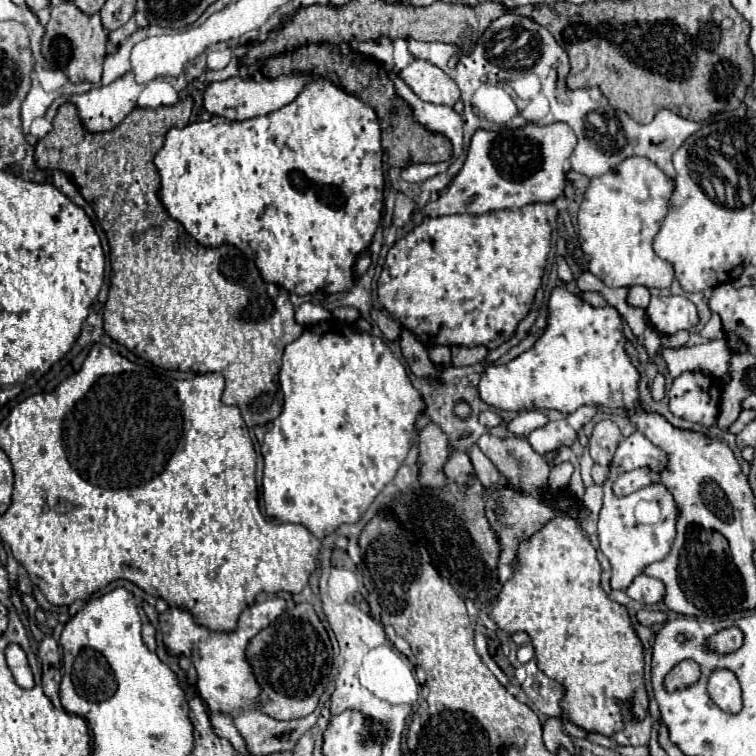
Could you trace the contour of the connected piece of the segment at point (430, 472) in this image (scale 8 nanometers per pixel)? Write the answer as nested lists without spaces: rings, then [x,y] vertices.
[[[430,422],[422,428],[418,438],[418,450],[418,482],[426,488],[442,488],[446,484],[446,474],[442,468],[450,456],[450,440],[436,422]]]

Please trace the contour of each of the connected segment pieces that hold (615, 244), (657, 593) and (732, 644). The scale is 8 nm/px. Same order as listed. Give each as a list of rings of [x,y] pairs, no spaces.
[[[630,156],[610,168],[606,174],[592,178],[578,210],[578,236],[582,252],[588,254],[588,270],[598,276],[606,286],[630,288],[642,284],[646,288],[670,288],[674,280],[674,266],[654,254],[652,240],[668,214],[672,192],[674,182],[654,162],[640,156]]]
[[[640,574],[626,588],[626,594],[640,604],[656,604],[656,602],[662,602],[664,584],[656,578],[648,578],[646,574]]]
[[[736,626],[726,628],[718,632],[718,636],[710,638],[710,650],[716,650],[716,652],[734,652],[740,646],[742,646],[742,632]]]

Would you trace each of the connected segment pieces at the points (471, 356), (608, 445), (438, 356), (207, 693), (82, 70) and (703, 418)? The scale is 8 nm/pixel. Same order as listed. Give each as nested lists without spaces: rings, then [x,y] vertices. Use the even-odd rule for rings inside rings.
[[[454,346],[452,348],[452,362],[448,366],[471,366],[476,364],[476,362],[482,362],[486,358],[486,354],[488,354],[486,346],[474,346],[474,348]]]
[[[602,420],[594,426],[594,432],[590,436],[588,452],[596,464],[608,466],[612,462],[612,456],[622,440],[622,434],[618,426],[612,420]]]
[[[434,346],[428,350],[428,356],[434,358],[434,362],[450,362],[450,348],[448,346]]]
[[[268,598],[260,604],[248,606],[240,620],[238,628],[230,634],[226,632],[212,632],[208,628],[198,626],[190,612],[180,610],[180,608],[168,608],[158,616],[160,630],[162,630],[162,640],[172,656],[188,656],[196,668],[198,674],[198,692],[204,698],[208,710],[212,714],[230,714],[232,710],[250,710],[256,708],[258,696],[260,696],[260,684],[254,678],[254,670],[250,668],[246,660],[246,646],[248,642],[268,624],[272,624],[282,612],[286,610],[286,600],[284,598]]]
[[[60,2],[52,6],[52,18],[46,24],[46,34],[42,40],[42,54],[46,62],[60,68],[72,82],[94,82],[100,84],[102,62],[106,56],[108,36],[104,32],[100,14],[84,14],[74,2]]]
[[[684,372],[674,378],[670,388],[670,412],[704,424],[712,426],[718,418],[720,408],[720,380],[702,372]]]

